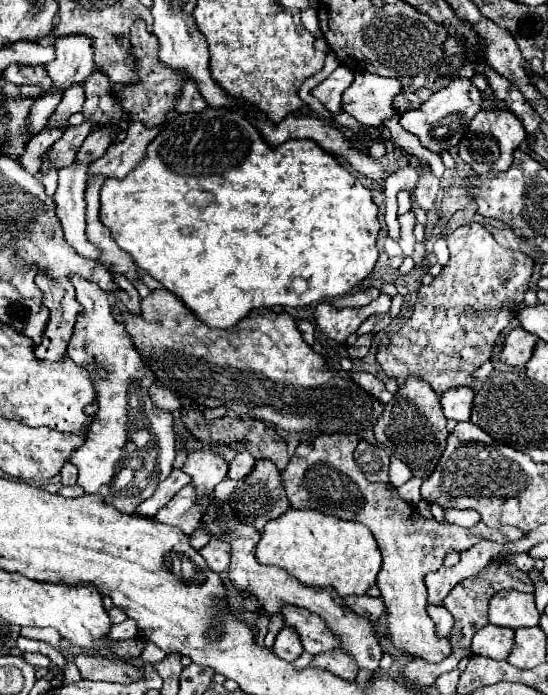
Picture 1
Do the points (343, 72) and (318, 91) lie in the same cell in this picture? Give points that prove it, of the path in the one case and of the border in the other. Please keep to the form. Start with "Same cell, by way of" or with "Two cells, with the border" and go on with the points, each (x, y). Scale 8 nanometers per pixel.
Same cell, by way of (340, 83), (322, 89)

